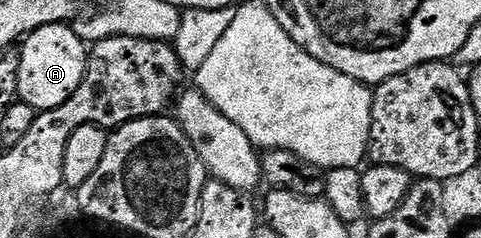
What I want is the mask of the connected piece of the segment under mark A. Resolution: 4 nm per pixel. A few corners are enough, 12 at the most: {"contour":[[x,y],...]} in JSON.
{"contour":[[73,26],[21,40],[19,100],[35,112],[80,89],[88,43]]}

